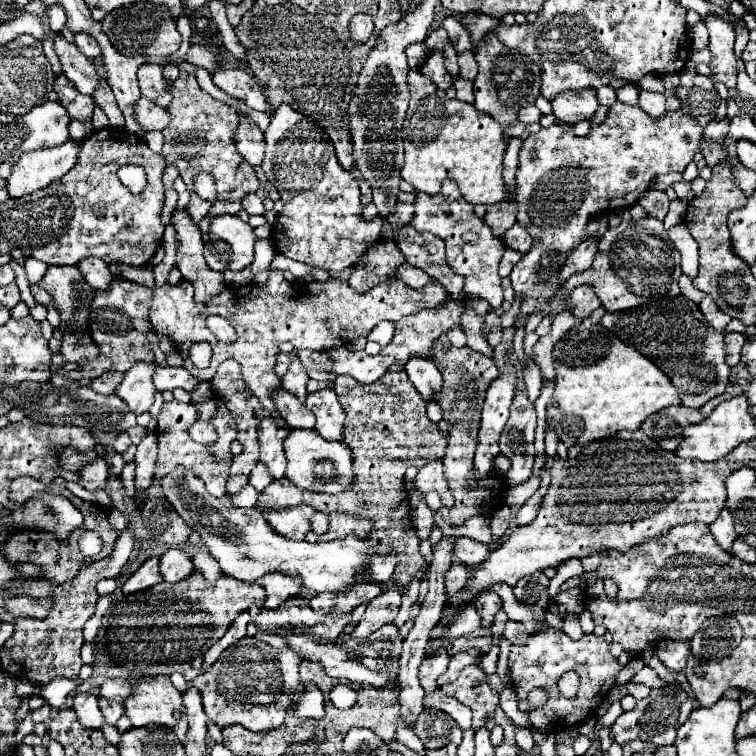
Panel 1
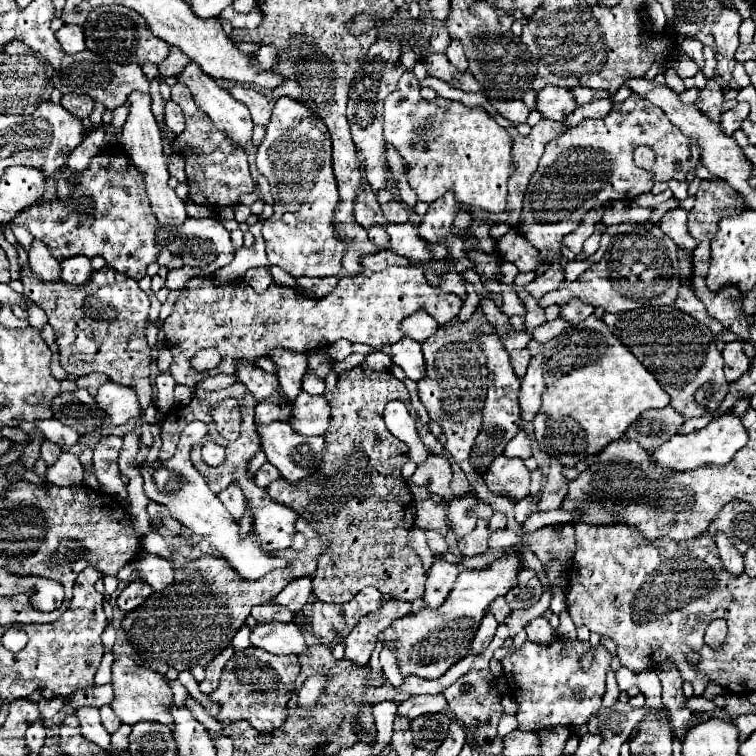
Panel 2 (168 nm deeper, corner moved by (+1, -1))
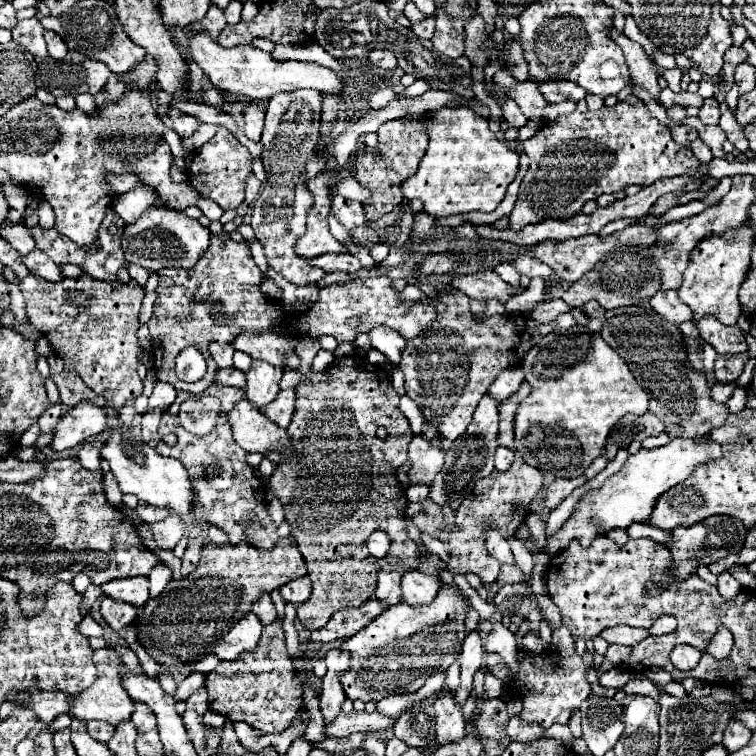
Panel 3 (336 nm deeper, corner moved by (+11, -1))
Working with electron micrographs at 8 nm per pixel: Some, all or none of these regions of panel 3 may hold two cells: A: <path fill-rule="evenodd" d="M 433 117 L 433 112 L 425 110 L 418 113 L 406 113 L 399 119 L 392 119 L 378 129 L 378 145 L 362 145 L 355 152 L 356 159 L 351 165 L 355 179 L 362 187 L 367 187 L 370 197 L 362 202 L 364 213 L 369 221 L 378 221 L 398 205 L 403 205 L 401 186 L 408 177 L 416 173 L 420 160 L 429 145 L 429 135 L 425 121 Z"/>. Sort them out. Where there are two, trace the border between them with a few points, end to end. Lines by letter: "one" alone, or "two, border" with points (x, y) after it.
A: one

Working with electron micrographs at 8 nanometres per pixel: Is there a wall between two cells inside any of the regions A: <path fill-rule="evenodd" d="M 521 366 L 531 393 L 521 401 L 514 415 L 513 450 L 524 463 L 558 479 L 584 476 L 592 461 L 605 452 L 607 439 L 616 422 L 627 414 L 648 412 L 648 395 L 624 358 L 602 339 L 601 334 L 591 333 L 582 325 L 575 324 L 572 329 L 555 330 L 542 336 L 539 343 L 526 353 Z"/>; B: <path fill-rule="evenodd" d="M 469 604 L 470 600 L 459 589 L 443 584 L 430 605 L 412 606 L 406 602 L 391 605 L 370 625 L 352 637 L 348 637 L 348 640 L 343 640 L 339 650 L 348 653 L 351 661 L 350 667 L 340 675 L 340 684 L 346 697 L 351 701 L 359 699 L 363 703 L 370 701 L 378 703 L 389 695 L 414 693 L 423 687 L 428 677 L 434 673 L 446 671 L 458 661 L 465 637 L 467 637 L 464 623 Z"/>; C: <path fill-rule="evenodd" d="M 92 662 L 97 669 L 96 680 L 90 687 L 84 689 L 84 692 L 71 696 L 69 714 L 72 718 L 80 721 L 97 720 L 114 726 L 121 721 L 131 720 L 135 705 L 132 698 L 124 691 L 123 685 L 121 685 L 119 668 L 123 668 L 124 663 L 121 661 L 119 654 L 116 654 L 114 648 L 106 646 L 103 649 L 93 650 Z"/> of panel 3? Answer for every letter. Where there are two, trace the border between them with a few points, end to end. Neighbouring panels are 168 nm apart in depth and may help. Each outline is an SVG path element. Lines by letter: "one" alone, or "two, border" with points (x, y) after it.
A: one
B: one
C: one

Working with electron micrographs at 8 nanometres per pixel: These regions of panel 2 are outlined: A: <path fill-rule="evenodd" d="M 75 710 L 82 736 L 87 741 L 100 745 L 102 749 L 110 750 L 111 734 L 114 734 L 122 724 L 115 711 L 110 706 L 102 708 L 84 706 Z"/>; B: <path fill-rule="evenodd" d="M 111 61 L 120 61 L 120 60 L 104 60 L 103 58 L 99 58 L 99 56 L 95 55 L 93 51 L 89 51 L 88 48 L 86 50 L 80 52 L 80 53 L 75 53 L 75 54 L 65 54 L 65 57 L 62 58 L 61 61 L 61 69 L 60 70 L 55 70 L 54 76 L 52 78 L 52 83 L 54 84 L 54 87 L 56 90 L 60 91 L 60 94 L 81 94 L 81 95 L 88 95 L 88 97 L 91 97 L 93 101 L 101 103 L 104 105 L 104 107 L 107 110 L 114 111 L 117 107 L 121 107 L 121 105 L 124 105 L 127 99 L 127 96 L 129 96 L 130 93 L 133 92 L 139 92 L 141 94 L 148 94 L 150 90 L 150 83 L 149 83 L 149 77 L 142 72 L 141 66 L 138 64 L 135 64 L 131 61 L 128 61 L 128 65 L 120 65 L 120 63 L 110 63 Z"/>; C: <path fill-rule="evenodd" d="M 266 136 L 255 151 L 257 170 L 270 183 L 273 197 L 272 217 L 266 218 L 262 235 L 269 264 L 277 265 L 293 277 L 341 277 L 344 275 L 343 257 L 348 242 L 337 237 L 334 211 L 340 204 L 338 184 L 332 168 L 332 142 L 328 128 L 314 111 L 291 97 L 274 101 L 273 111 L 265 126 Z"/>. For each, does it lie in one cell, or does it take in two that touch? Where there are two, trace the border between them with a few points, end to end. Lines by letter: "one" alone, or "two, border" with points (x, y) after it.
A: two, border (99, 708), (98, 713), (101, 725), (111, 733)
B: one
C: one

